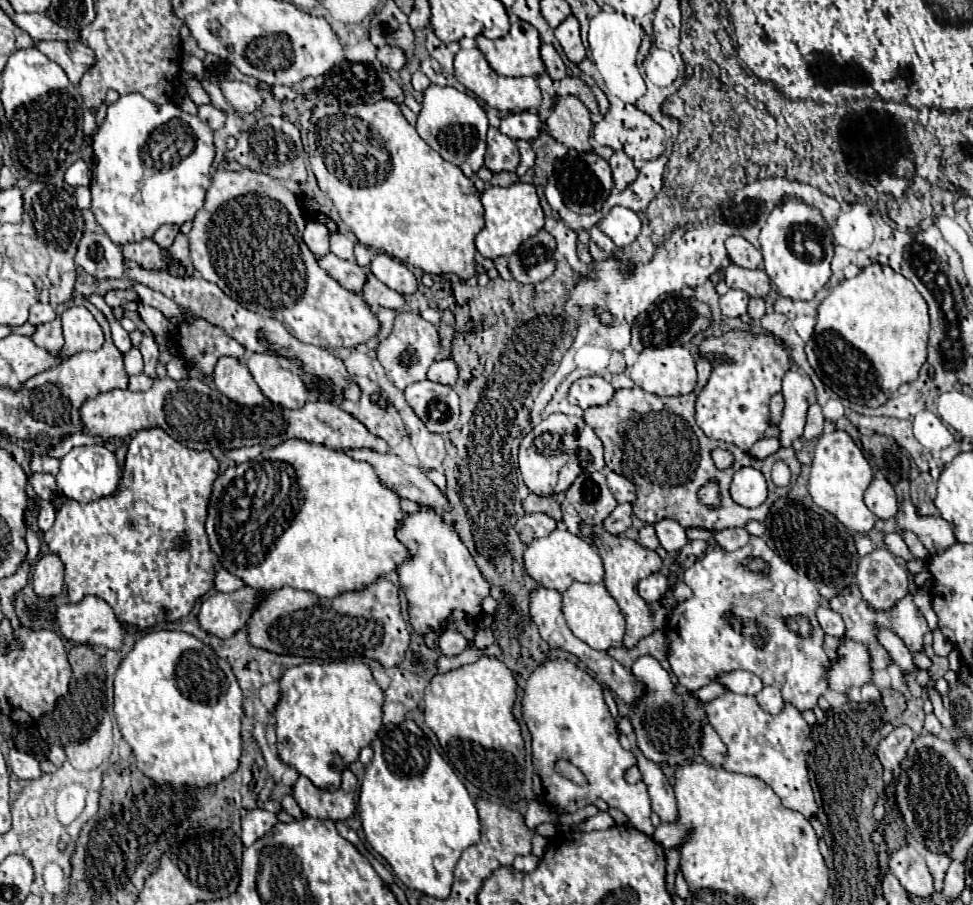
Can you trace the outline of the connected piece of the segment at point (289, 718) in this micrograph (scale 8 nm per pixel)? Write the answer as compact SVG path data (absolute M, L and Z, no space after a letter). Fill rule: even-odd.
M362 661L304 663L284 671L282 697L274 709L278 755L306 775L318 789L334 791L340 773L358 759L360 749L376 739L382 727L384 691Z

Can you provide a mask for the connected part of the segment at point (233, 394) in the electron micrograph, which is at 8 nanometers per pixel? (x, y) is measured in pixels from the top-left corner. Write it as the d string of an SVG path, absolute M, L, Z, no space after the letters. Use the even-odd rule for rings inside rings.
M234 357L218 359L214 367L214 385L220 393L230 397L232 401L248 407L260 405L264 401L264 395L254 383L250 369Z

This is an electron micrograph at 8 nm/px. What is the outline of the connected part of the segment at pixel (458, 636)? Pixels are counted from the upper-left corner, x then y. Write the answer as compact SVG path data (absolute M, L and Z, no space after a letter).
M446 629L446 631L442 631L442 635L438 639L438 645L440 645L442 653L450 657L450 655L458 655L462 649L466 649L468 641L466 641L466 637L462 633Z

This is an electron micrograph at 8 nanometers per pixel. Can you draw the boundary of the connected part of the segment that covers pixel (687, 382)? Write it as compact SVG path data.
M668 345L668 347L646 347L640 351L638 361L628 369L630 379L642 387L646 393L654 393L660 397L674 397L674 395L688 395L696 387L696 369L692 353L682 345Z

